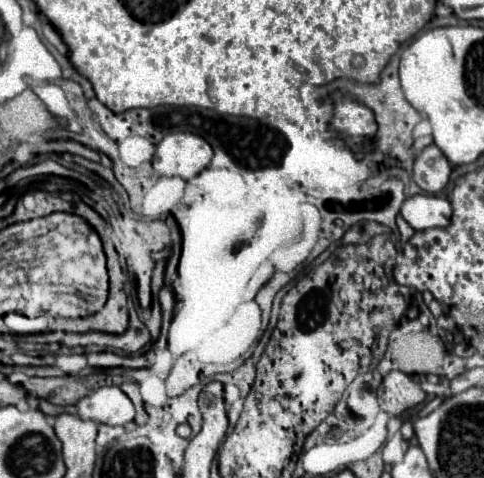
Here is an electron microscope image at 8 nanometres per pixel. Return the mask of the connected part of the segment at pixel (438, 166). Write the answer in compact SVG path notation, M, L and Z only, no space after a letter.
M435 145L425 147L423 153L415 159L415 167L413 167L415 183L427 193L443 191L449 183L449 173L451 173L451 165Z

